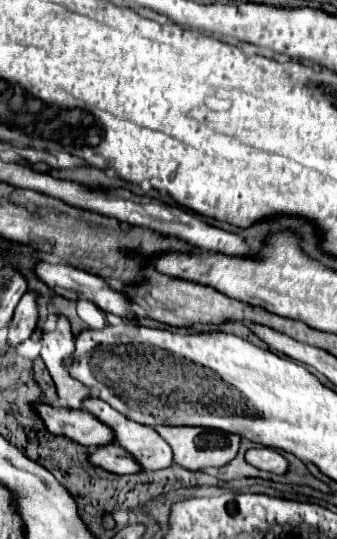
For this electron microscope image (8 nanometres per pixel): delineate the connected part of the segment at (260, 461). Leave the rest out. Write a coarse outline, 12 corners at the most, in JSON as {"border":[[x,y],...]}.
{"border":[[252,448],[246,462],[258,470],[286,474],[288,460],[272,448]]}

